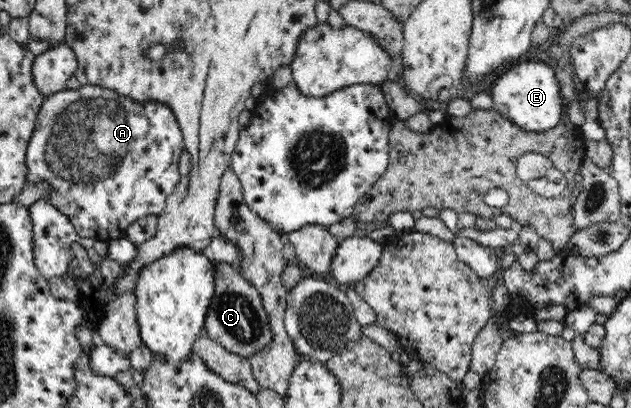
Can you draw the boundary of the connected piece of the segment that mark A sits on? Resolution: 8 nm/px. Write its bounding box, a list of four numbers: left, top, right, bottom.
[27,85,186,242]

